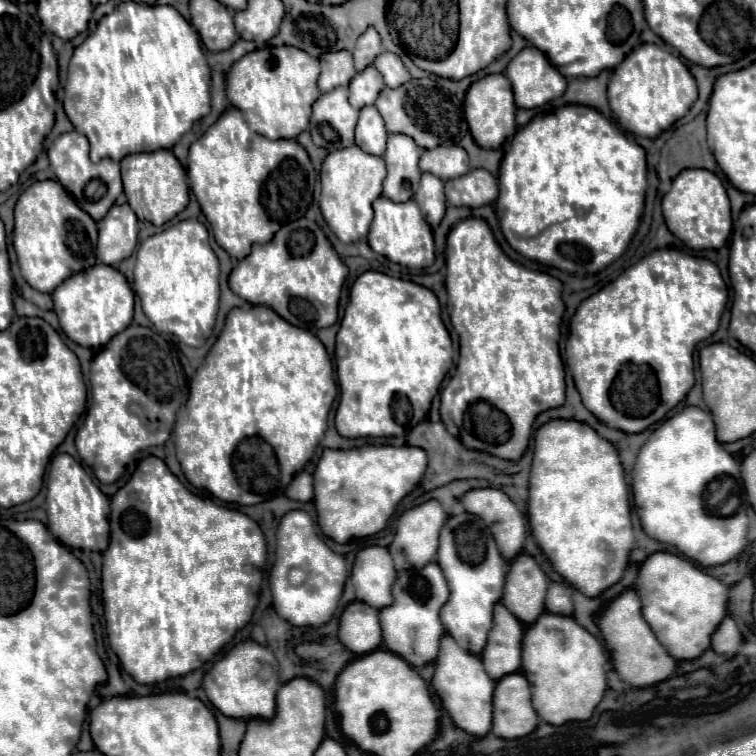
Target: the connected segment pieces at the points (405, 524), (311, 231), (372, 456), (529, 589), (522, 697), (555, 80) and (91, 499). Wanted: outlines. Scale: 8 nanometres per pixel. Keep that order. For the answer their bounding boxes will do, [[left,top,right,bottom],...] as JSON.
[[389,500,447,572],[229,218,347,332],[315,446,427,544],[501,552,549,626],[493,672,539,740],[505,46,567,108],[47,454,109,552]]

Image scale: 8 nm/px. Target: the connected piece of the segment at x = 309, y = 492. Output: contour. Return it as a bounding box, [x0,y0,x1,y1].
[285,472,313,502]

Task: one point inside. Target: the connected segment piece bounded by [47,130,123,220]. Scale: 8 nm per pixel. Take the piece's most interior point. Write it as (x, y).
(95, 187)

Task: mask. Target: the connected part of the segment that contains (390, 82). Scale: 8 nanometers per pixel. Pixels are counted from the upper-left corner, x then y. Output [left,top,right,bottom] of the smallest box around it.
[375,52,411,88]

